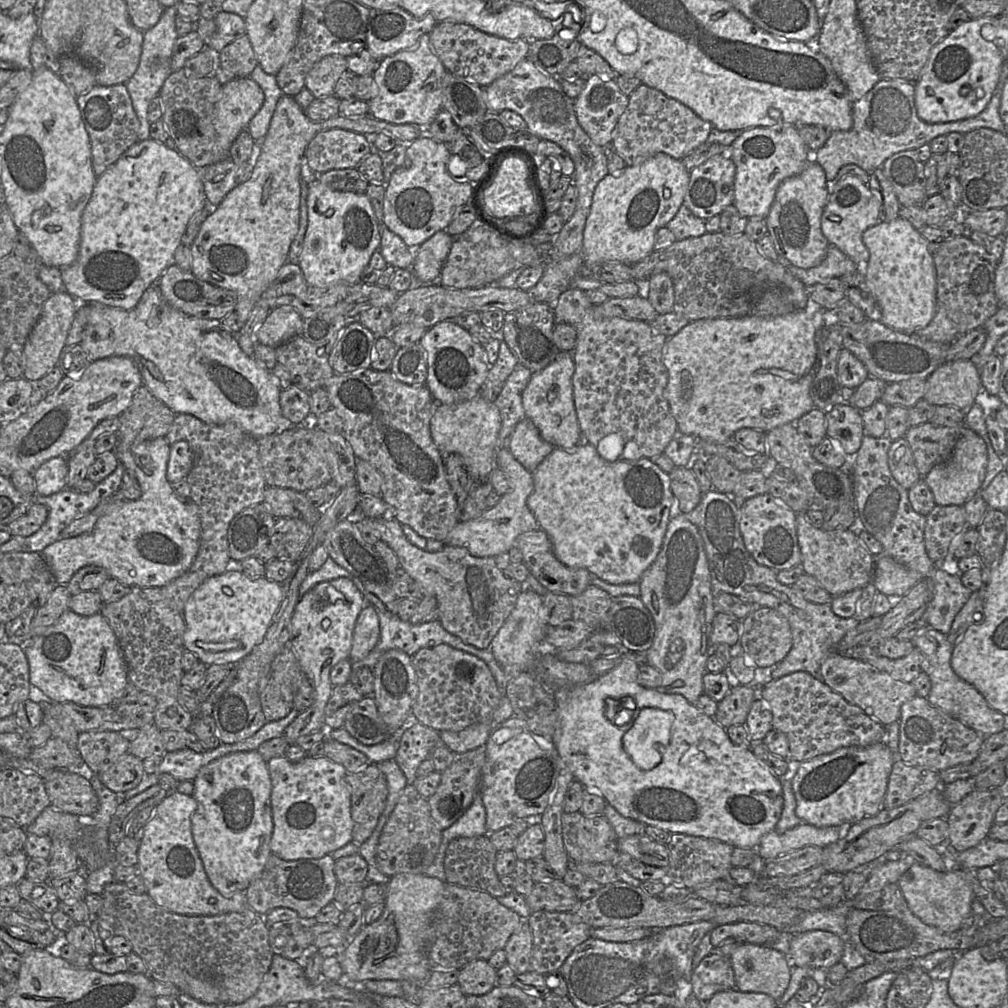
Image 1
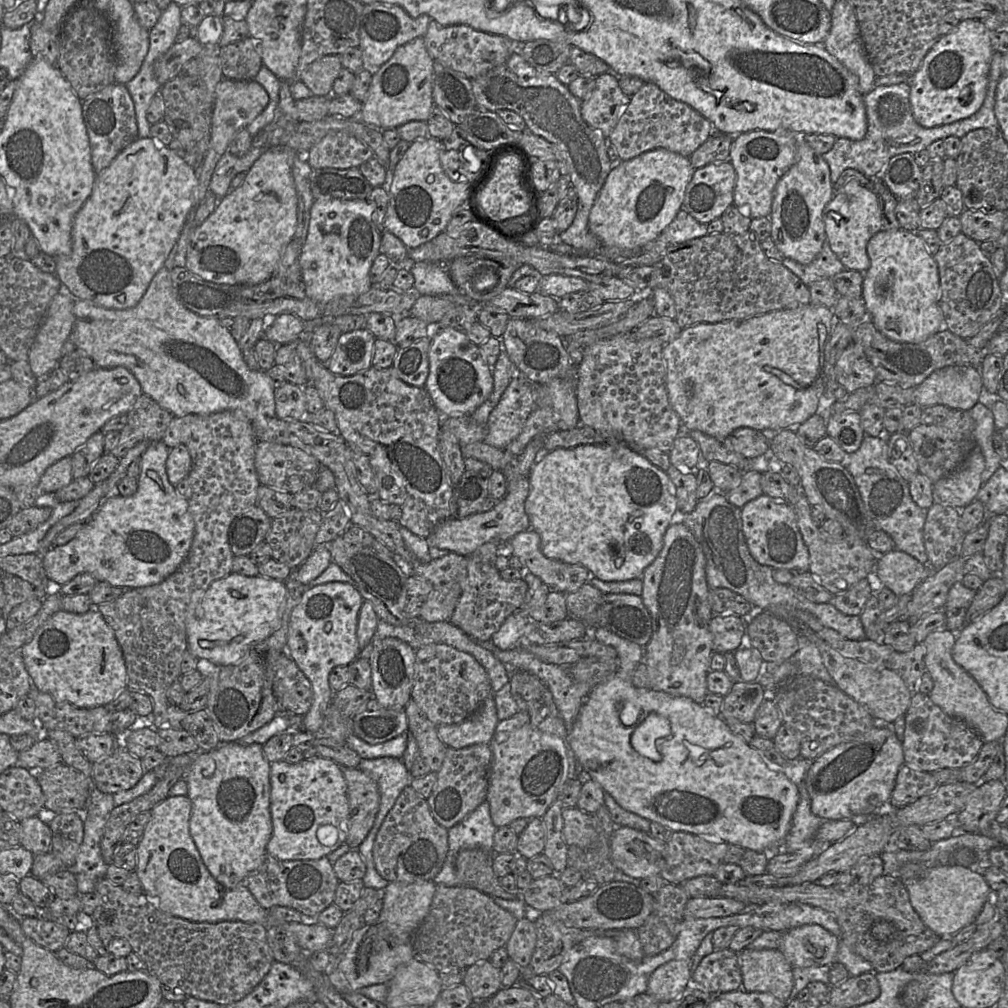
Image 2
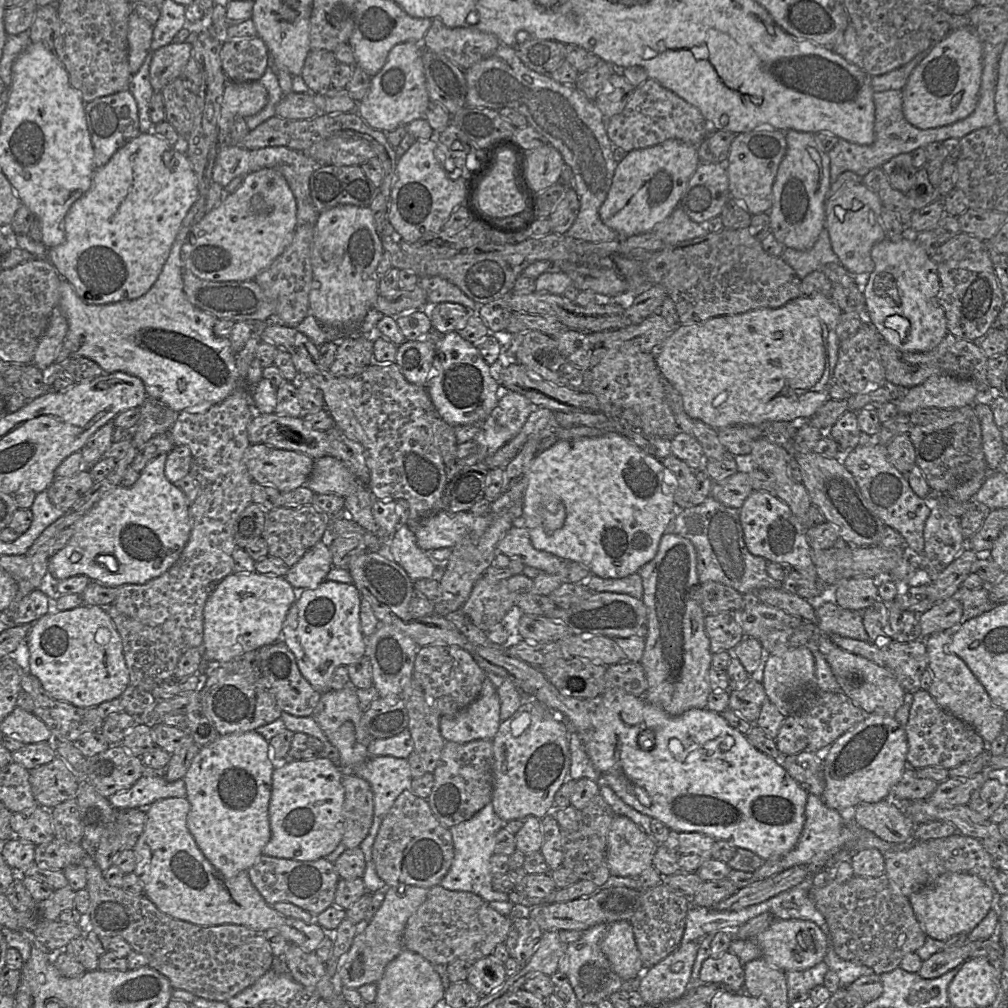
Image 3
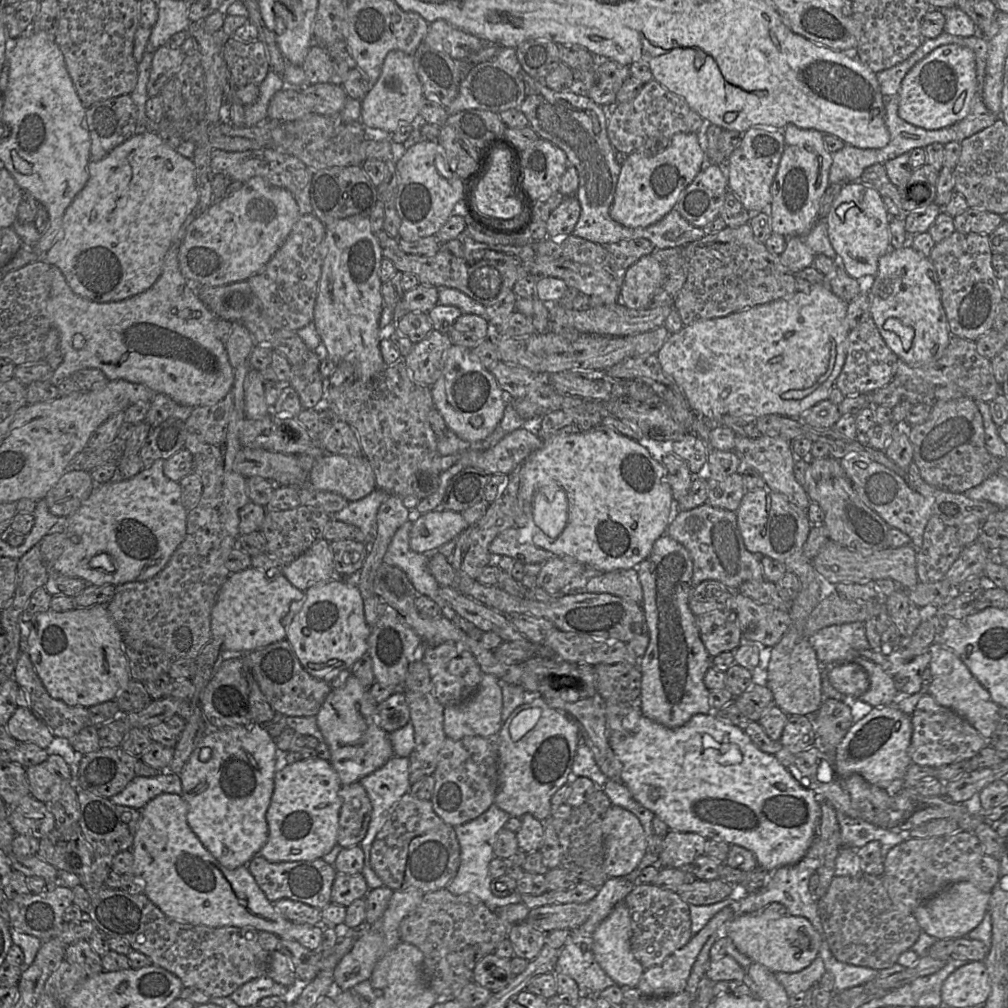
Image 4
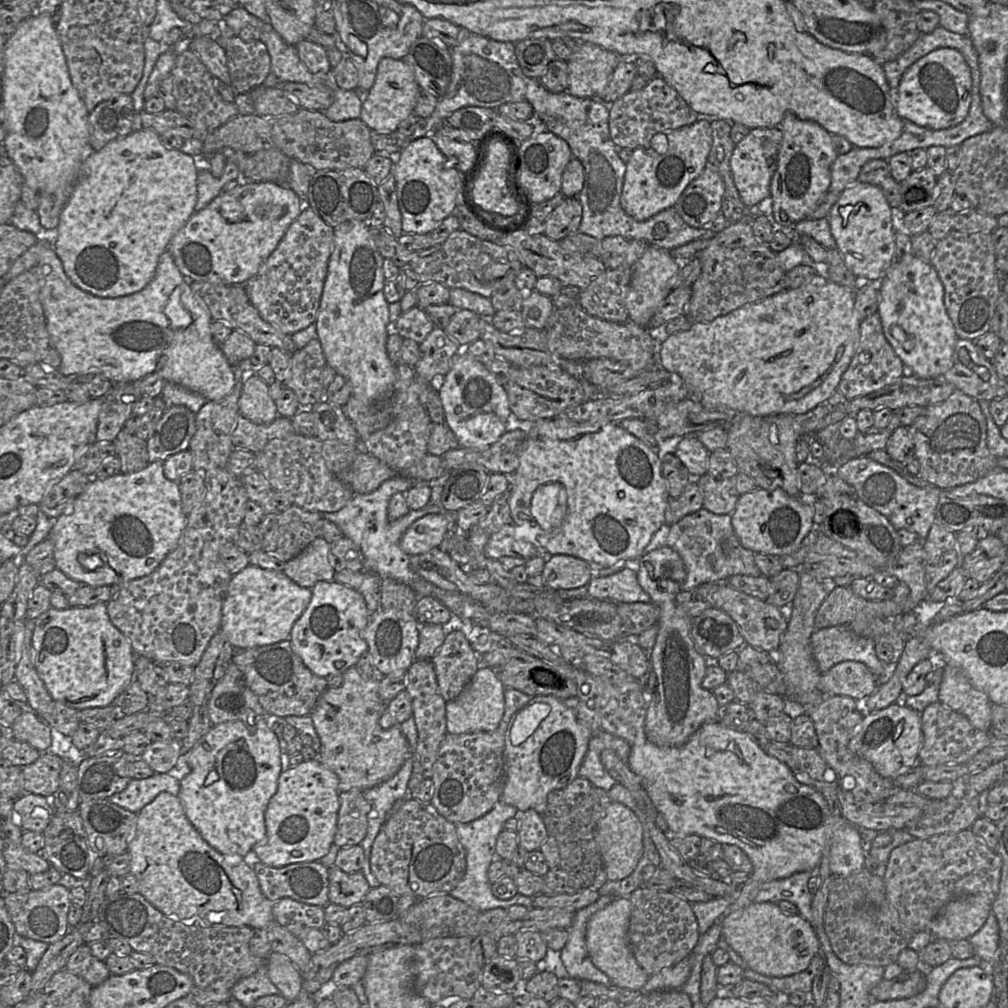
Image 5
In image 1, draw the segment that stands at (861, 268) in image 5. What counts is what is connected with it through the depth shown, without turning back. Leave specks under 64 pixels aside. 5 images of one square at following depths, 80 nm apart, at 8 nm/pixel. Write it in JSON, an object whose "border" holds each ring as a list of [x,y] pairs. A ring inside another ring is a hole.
{"border":[[[847,176],[829,184],[828,202],[821,218],[822,233],[830,245],[849,256],[859,268],[864,268],[869,260],[869,250],[862,239],[863,233],[879,222],[879,200],[859,178]],[[832,215],[838,215],[841,218],[840,222],[832,221]]]}

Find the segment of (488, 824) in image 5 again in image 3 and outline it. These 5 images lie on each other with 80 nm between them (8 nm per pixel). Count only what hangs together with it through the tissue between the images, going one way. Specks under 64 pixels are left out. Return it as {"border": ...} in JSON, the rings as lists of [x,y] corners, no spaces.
{"border":[[[489,802],[471,819],[449,828],[453,838],[454,858],[440,885],[452,891],[474,893],[489,903],[510,901],[508,899],[509,893],[493,889],[493,873],[491,871],[491,858],[495,854],[496,834],[506,823],[495,813],[492,802]]]}

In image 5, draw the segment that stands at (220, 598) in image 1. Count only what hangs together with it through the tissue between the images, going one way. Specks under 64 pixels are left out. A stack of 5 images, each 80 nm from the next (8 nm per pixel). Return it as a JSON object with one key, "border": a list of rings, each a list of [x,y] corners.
{"border":[[[248,565],[233,575],[222,606],[220,630],[236,650],[249,649],[289,640],[294,623],[312,597],[309,588],[293,582],[283,571]]]}

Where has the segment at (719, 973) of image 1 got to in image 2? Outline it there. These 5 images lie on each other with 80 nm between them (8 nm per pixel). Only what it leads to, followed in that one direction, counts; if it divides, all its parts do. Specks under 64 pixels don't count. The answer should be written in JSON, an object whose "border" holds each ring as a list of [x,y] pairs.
{"border":[[[714,950],[711,954],[705,956],[691,979],[696,982],[697,989],[713,994],[721,994],[725,992],[733,992],[742,987],[742,973],[738,962],[737,953],[732,950]]]}

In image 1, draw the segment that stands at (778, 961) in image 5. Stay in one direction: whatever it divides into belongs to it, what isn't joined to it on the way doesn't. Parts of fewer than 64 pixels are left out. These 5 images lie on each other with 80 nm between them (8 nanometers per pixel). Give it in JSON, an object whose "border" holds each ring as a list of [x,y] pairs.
{"border":[[[823,930],[795,934],[786,956],[790,967],[820,967],[829,969],[841,961],[843,942],[839,936]]]}

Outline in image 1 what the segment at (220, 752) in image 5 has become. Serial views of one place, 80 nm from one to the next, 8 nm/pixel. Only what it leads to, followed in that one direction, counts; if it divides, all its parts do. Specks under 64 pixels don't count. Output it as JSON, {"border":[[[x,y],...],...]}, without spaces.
{"border":[[[257,750],[238,751],[219,757],[203,766],[193,780],[193,798],[197,808],[191,817],[194,843],[212,886],[224,897],[245,891],[262,872],[272,854],[272,783],[267,762]]]}

